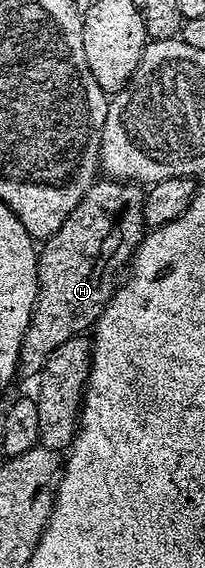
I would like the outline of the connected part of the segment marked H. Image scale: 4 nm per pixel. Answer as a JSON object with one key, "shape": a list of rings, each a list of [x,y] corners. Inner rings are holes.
{"shape":[[[106,177],[98,178],[64,221],[59,231],[46,238],[37,259],[37,308],[23,335],[21,354],[17,360],[17,372],[22,378],[24,376],[30,379],[36,378],[47,363],[47,359],[51,359],[51,351],[55,351],[55,347],[67,343],[67,339],[82,336],[97,324],[102,311],[109,306],[109,301],[113,297],[115,288],[113,276],[122,268],[118,261],[100,261],[99,256],[111,249],[113,239],[123,237],[121,235],[123,225],[125,225],[125,235],[137,233],[137,223],[139,219],[143,219],[143,201],[144,190],[138,184]]]}

